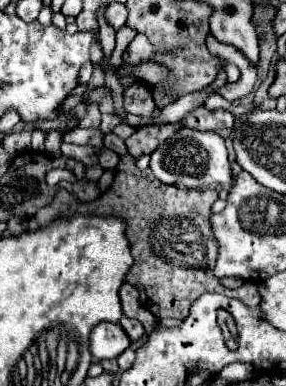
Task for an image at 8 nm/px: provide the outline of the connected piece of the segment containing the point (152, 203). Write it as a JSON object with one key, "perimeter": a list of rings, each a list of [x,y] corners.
{"perimeter":[[[125,155],[115,167],[113,185],[95,201],[83,203],[71,191],[59,187],[55,199],[45,205],[33,219],[29,219],[29,229],[37,225],[47,225],[57,213],[85,213],[85,215],[117,215],[127,221],[127,237],[131,241],[131,253],[135,265],[127,273],[127,283],[135,285],[141,293],[141,303],[153,315],[159,315],[161,309],[173,311],[177,319],[189,313],[193,299],[199,299],[203,293],[223,293],[229,297],[241,299],[245,305],[259,303],[259,291],[255,283],[241,285],[239,289],[227,289],[213,275],[217,241],[213,237],[209,215],[211,205],[217,199],[215,189],[181,189],[159,181],[151,169],[139,171],[133,167],[133,157]]]}

